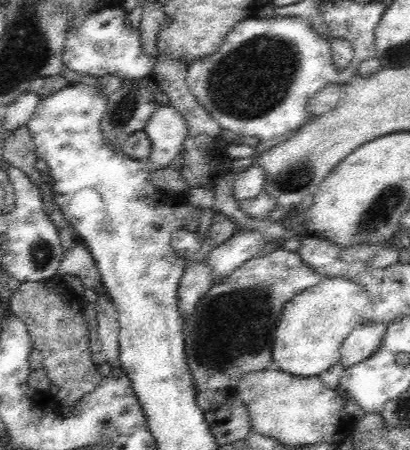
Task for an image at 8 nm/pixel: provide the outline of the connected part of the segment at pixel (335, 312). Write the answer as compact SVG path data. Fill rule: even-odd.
M328 277L316 286L303 290L292 297L285 305L277 320L272 338L273 362L280 370L294 377L319 377L324 370L339 364L340 350L345 339L360 325L365 322L365 313L369 304L366 289L358 283L345 278Z

